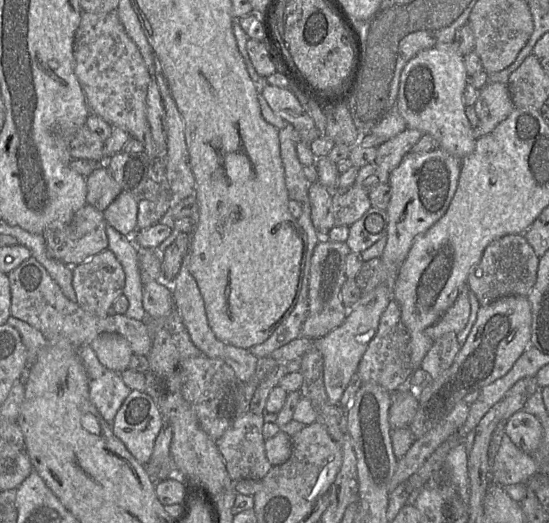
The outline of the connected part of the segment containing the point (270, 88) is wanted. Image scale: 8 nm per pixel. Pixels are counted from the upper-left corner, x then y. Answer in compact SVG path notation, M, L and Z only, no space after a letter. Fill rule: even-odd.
M267 84L263 89L263 96L272 110L300 133L302 143L311 148L311 143L322 136L314 120L304 110L291 89Z

